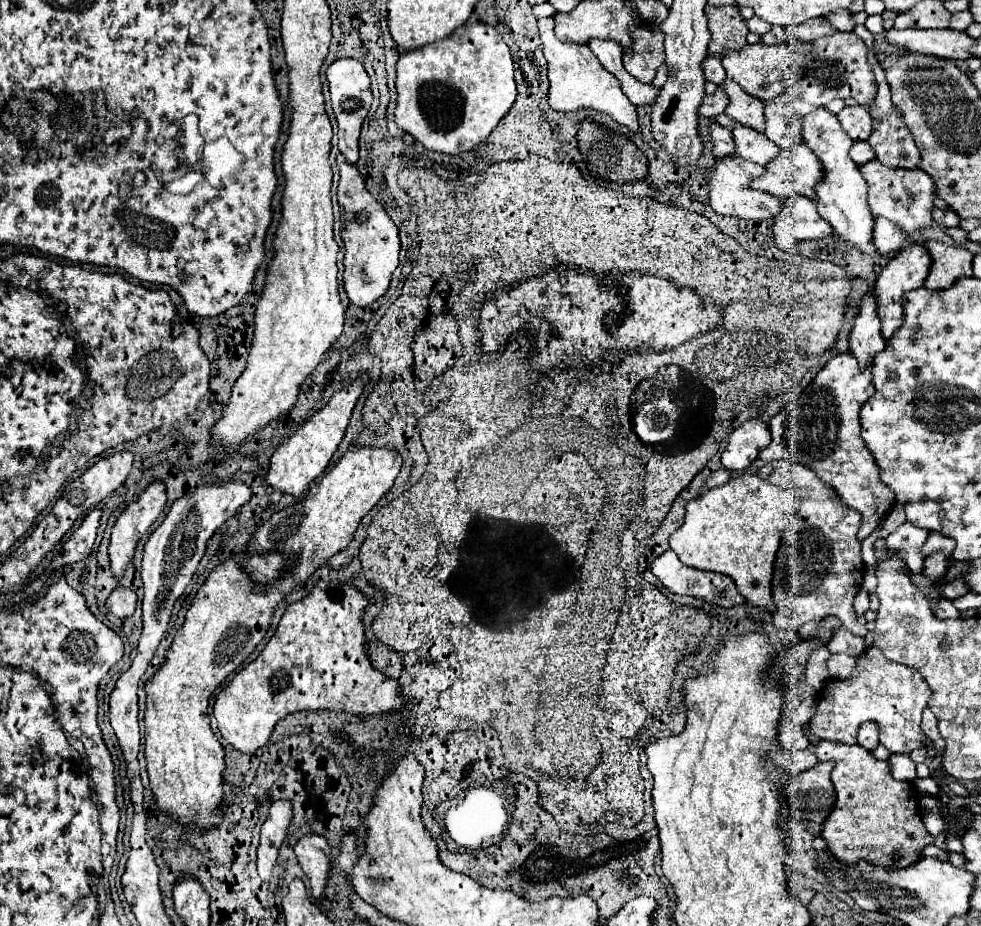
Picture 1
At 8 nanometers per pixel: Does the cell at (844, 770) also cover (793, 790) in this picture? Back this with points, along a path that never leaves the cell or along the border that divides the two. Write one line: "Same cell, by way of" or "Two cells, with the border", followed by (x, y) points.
Two cells, with the border (819, 761), (835, 762), (831, 779), (836, 793), (834, 809), (820, 826)

